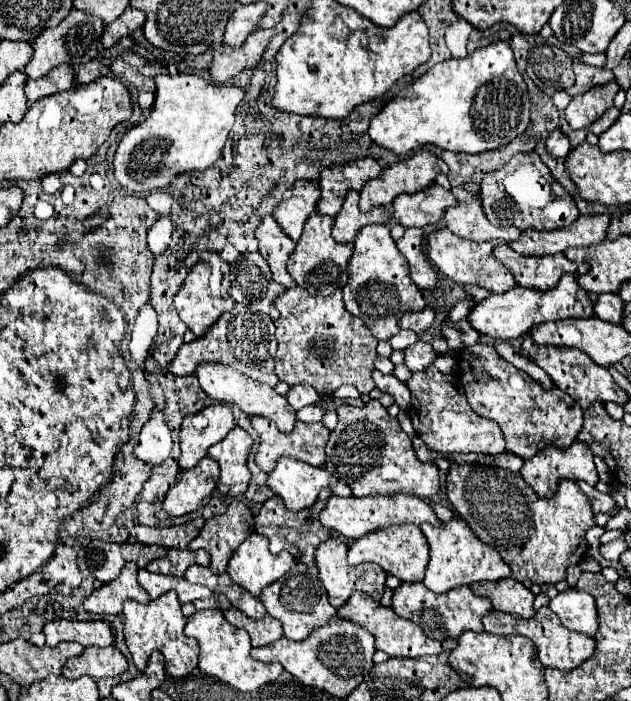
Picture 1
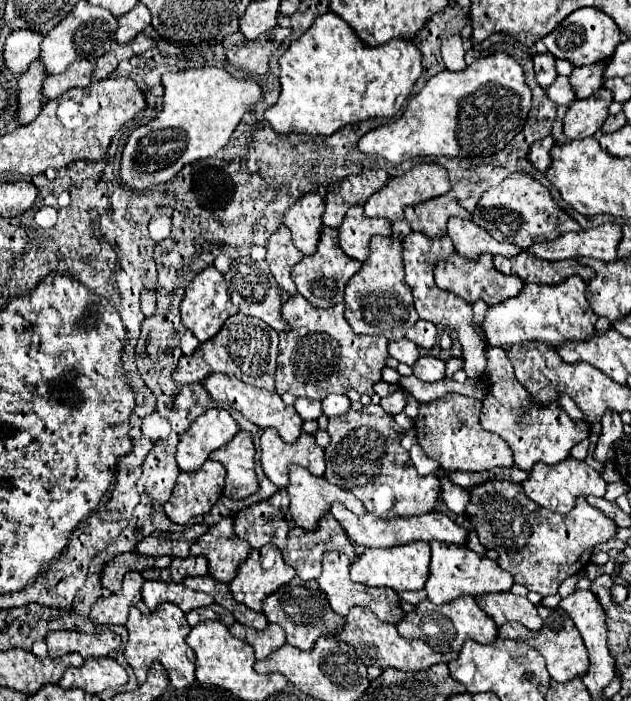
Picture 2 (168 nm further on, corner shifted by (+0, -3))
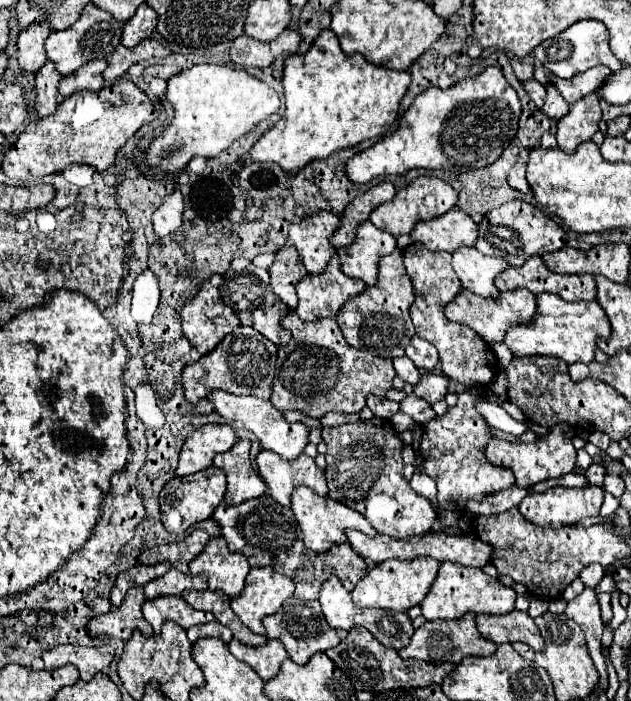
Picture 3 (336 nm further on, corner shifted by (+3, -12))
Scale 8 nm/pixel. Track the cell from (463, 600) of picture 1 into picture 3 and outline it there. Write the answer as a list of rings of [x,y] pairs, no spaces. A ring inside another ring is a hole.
[[[466,616],[466,620],[458,620],[458,624],[446,624],[446,620],[436,620],[436,622],[426,622],[422,628],[414,632],[410,638],[410,644],[398,652],[402,660],[424,660],[428,664],[460,664],[462,658],[466,656],[492,656],[496,652],[496,644],[482,638],[482,634],[476,628],[476,616]]]

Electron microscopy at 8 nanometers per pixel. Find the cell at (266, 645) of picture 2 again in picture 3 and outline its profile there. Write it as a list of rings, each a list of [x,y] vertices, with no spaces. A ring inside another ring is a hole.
[[[234,638],[228,648],[238,660],[252,666],[264,682],[272,680],[278,674],[282,662],[288,658],[288,652],[280,644],[280,640],[268,640],[262,648],[250,648]]]

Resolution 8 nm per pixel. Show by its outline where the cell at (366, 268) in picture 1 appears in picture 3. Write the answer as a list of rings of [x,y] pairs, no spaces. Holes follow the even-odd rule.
[[[398,248],[380,260],[378,270],[380,270],[378,284],[368,286],[368,290],[362,292],[362,296],[354,296],[354,300],[348,300],[342,306],[342,312],[338,314],[338,326],[350,346],[366,350],[374,356],[398,358],[398,356],[404,356],[404,348],[414,336],[414,326],[410,320],[414,286],[410,278],[406,276],[406,270],[402,264],[402,250]]]

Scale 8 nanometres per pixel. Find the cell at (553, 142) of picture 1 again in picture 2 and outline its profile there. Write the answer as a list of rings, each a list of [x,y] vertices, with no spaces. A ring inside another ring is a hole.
[[[545,137],[537,143],[533,143],[531,151],[529,151],[529,159],[533,161],[533,165],[539,169],[539,171],[547,171],[549,165],[553,163],[553,157],[551,157],[551,149],[555,147],[555,141],[553,137]]]

